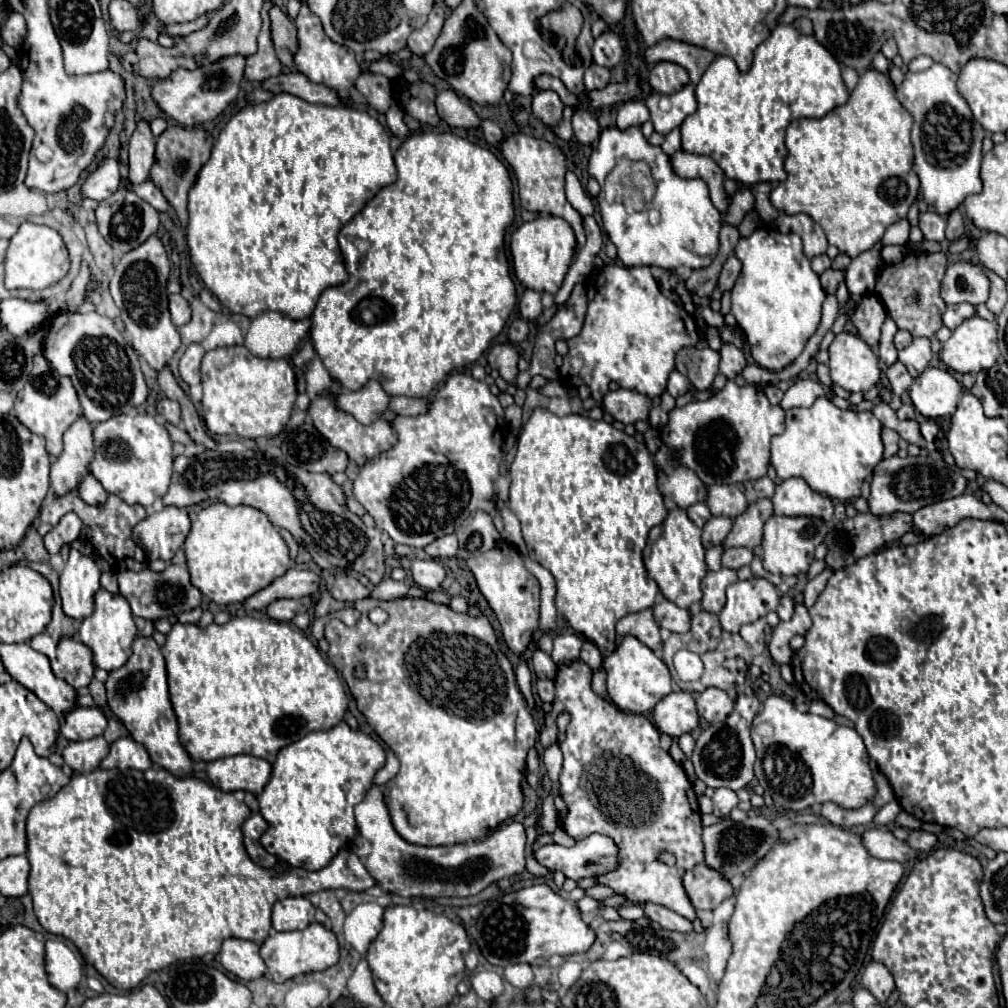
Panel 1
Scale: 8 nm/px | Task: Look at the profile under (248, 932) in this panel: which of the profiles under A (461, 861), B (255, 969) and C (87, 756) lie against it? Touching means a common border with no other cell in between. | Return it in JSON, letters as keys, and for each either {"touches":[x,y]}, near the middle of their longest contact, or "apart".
{"A":{"touches":[363,865]},"B":{"touches":[239,938]},"C":{"touches":[87,771]}}

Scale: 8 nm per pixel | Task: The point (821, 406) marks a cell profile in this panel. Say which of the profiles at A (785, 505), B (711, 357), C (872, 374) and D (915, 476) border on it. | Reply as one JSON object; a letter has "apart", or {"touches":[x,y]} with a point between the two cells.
{"A":{"touches":[808,485]},"B":"apart","C":"apart","D":{"touches":[876,465]}}

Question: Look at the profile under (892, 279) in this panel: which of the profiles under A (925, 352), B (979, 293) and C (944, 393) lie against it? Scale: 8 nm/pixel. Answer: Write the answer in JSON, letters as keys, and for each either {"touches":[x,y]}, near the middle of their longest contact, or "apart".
{"A":{"touches":[922,336]},"B":{"touches":[941,283]},"C":"apart"}

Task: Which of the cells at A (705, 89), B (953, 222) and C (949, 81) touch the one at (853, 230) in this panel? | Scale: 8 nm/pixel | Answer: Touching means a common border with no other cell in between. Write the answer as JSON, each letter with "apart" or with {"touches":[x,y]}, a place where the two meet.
{"A":{"touches":[798,118]},"B":"apart","C":{"touches":[910,138]}}

